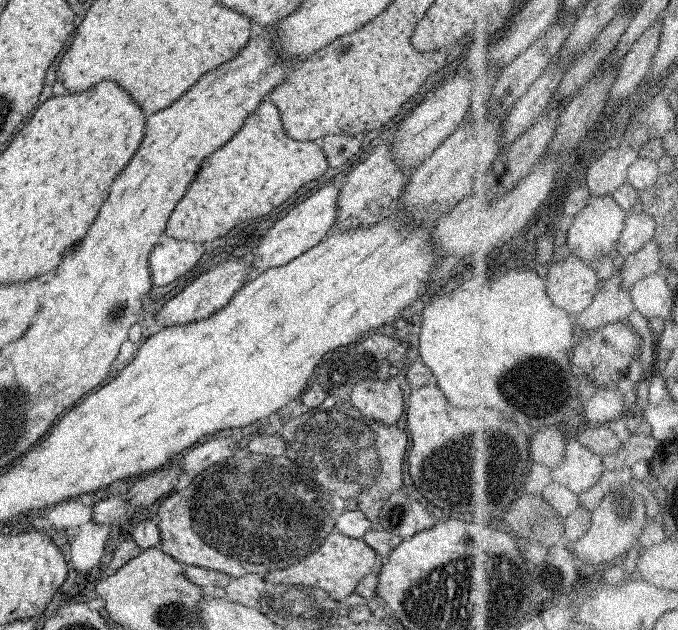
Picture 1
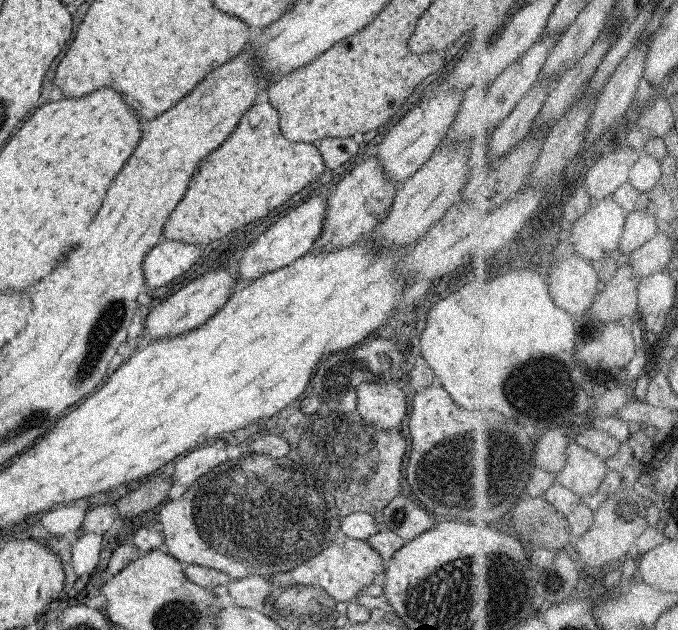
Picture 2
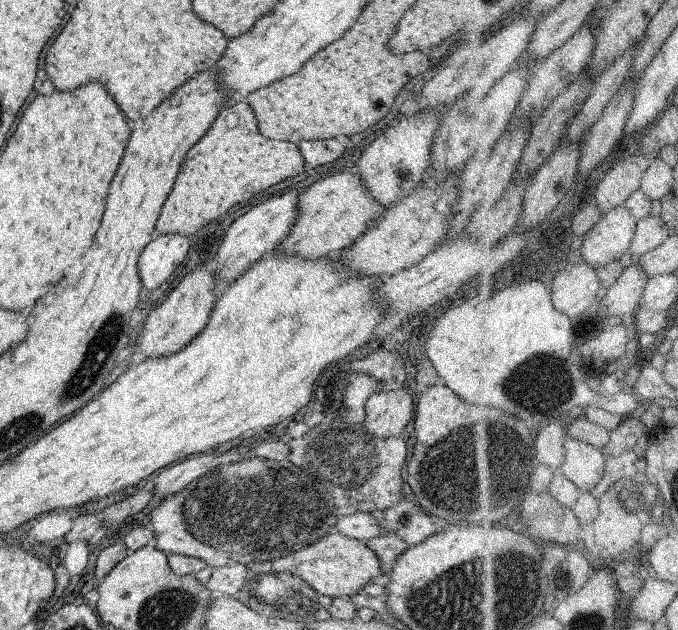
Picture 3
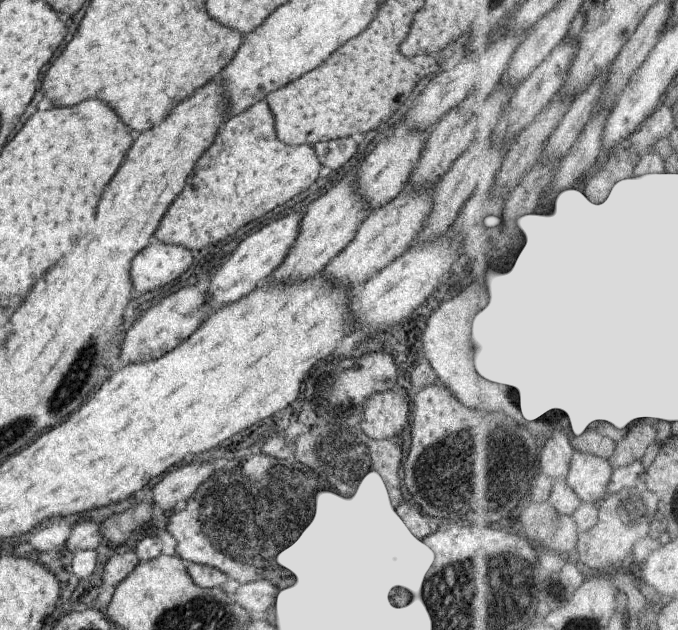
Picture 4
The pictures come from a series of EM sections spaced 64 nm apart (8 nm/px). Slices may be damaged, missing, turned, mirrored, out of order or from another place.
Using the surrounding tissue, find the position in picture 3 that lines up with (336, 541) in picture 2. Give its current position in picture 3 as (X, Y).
(323, 535)

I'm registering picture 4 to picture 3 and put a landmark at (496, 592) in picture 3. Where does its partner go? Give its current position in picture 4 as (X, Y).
(487, 591)

